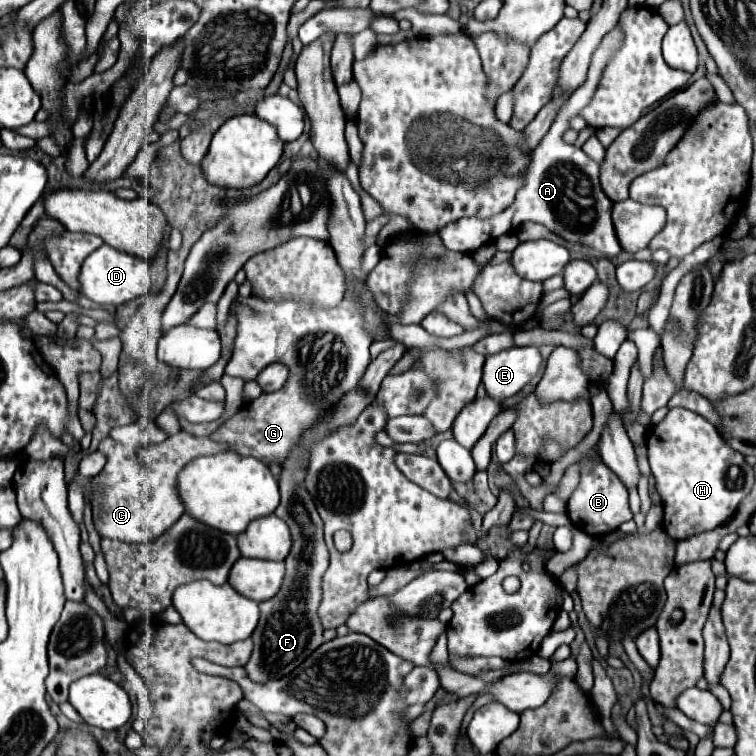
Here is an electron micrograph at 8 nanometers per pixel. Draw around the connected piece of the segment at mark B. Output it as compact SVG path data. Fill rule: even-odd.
M590 452L586 458L580 460L582 468L580 468L580 484L578 488L572 492L570 502L568 502L568 516L574 522L582 522L580 530L584 530L586 534L594 536L594 538L602 538L614 530L618 530L618 526L626 520L632 518L630 508L628 508L628 490L626 486L622 486L622 482L618 480L618 476L614 472L610 472L608 466L604 466L602 462L594 462L594 452Z

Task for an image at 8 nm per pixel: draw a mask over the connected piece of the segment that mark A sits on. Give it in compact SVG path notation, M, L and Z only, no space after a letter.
M616 24L610 30L610 34L606 34L606 40L602 40L602 44L594 52L594 60L590 62L590 72L586 74L586 84L582 84L582 88L578 88L578 92L574 92L574 96L570 96L570 100L566 102L566 108L562 108L558 112L548 134L532 150L532 154L530 154L532 162L526 170L524 186L518 190L514 204L488 220L462 218L458 222L444 226L444 230L440 230L440 236L444 236L446 248L450 248L454 252L462 252L462 254L472 254L480 246L494 242L498 236L518 230L518 226L524 222L538 222L538 224L544 224L548 230L552 230L556 236L570 240L570 242L588 244L588 246L596 248L598 252L606 254L608 258L614 258L622 252L622 248L616 240L612 218L610 218L612 202L606 198L606 194L600 188L600 180L598 180L600 164L594 162L592 158L588 158L574 144L566 144L562 140L564 132L570 128L570 118L578 116L578 112L586 104L590 104L590 96L594 96L594 88L598 88L598 80L602 78L604 68L610 62L610 56L620 48L620 44L622 44L622 28L620 28L620 24Z

